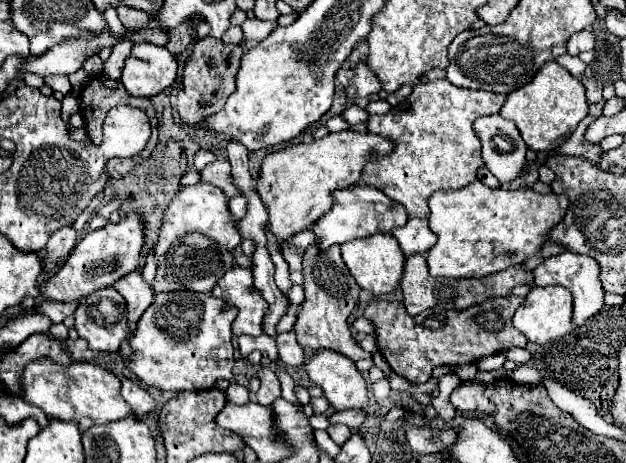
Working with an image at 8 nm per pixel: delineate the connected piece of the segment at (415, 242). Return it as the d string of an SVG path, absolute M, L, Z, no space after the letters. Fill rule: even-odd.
M442 78L416 84L400 106L392 108L388 114L368 118L378 120L376 134L392 138L396 148L390 156L368 162L362 172L362 182L406 206L408 224L392 230L392 236L406 256L424 254L436 244L436 234L428 228L428 198L436 190L456 190L476 180L484 162L480 156L480 140L474 132L474 120L500 112L504 100L506 96L502 94L464 90Z

